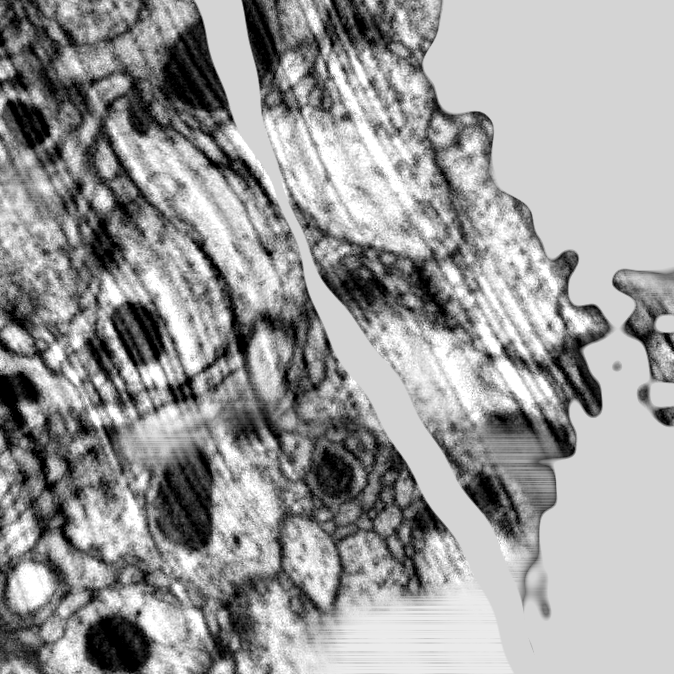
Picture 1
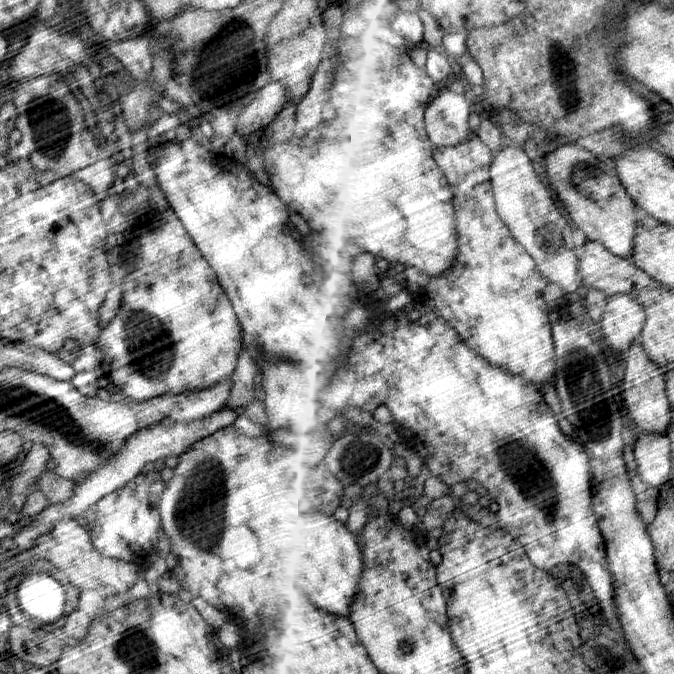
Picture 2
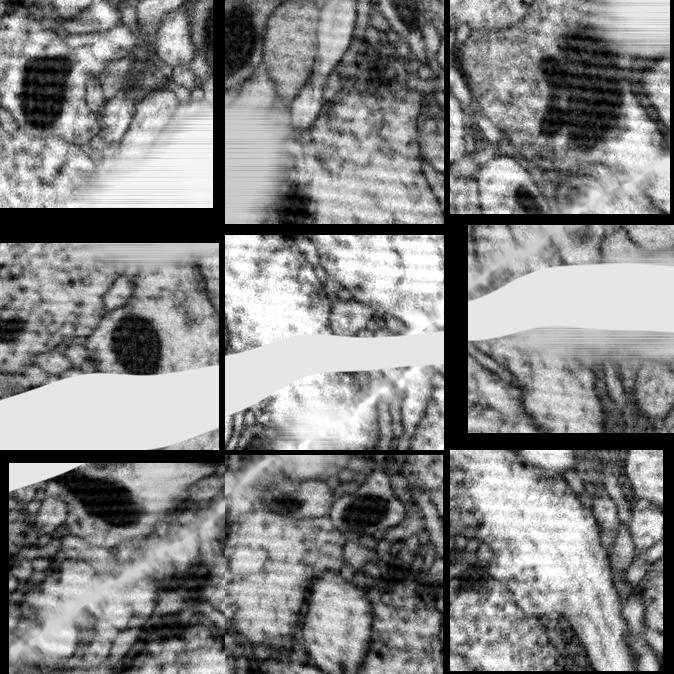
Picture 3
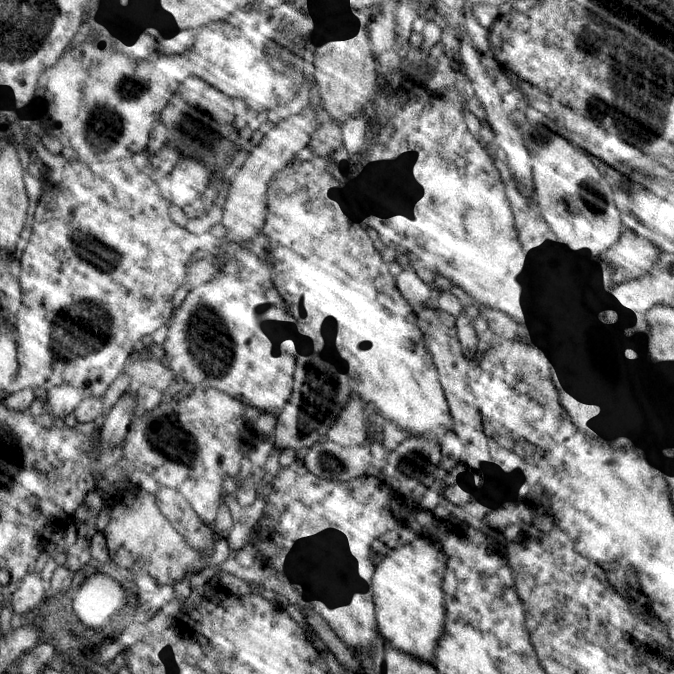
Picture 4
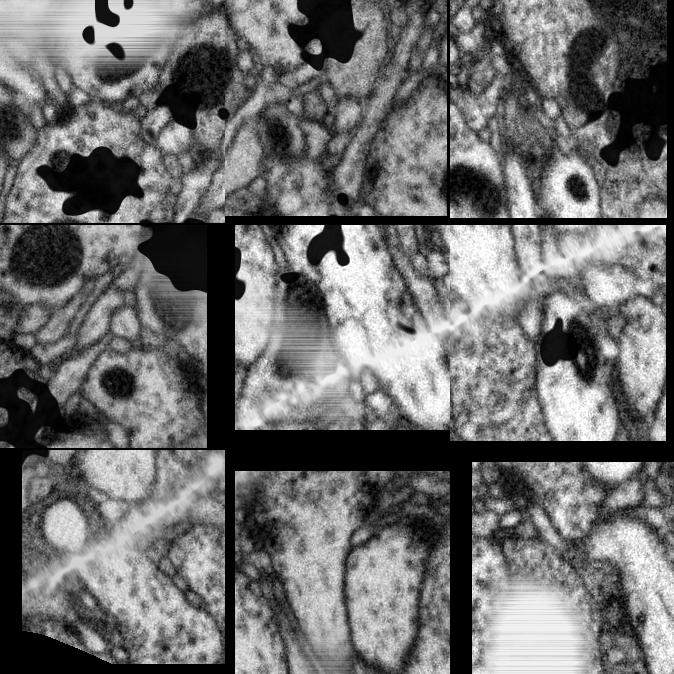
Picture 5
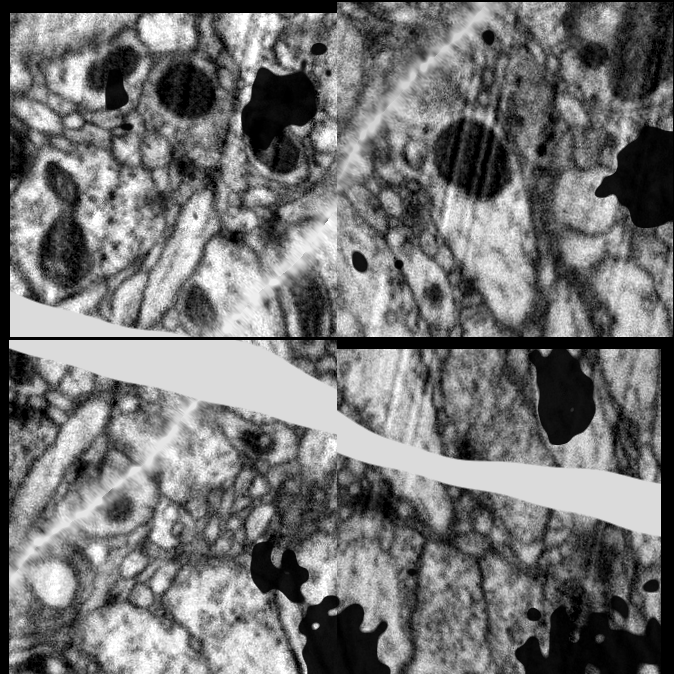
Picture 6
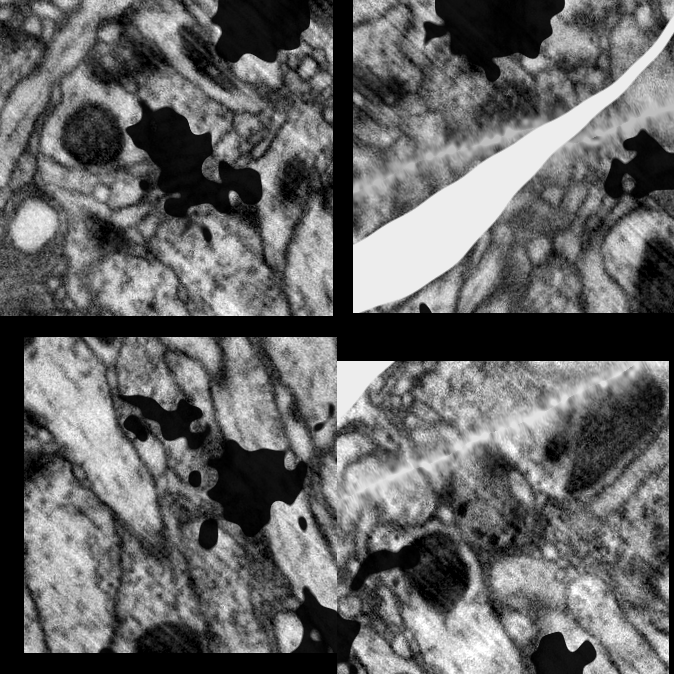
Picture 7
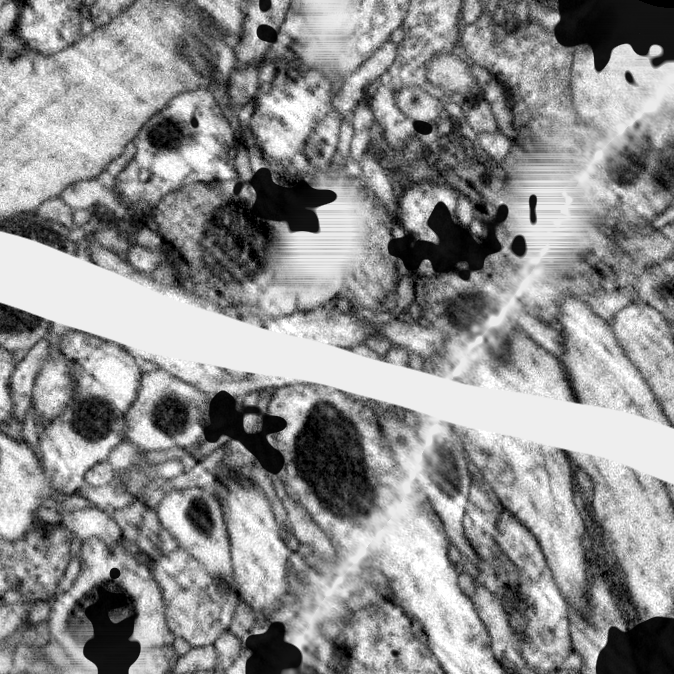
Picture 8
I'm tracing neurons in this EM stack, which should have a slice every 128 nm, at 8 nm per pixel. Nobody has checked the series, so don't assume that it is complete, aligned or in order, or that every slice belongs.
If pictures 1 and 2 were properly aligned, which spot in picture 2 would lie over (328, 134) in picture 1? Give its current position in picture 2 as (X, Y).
(322, 149)

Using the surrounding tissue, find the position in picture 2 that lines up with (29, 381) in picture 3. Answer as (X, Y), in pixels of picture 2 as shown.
(47, 400)

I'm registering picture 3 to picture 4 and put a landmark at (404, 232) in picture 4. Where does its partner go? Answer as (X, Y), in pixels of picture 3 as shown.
(344, 263)

